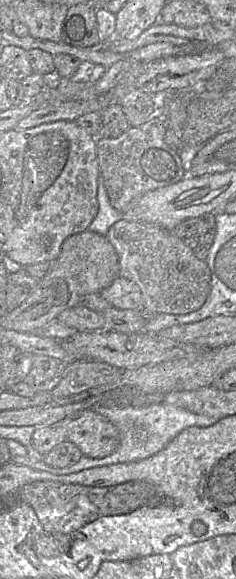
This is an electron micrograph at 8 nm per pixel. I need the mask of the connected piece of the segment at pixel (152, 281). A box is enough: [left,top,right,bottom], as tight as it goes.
[105,218,211,314]

